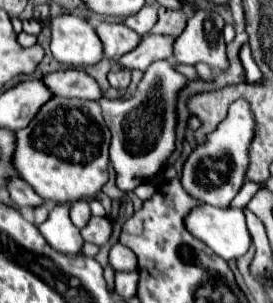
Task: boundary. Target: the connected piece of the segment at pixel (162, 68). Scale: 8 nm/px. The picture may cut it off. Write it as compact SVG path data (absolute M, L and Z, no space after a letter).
M159 60L145 72L137 90L127 98L101 98L103 116L111 130L111 164L115 168L115 184L121 192L131 192L139 184L149 182L167 164L167 158L175 150L177 136L177 96L187 86L187 78L173 68L173 62Z

